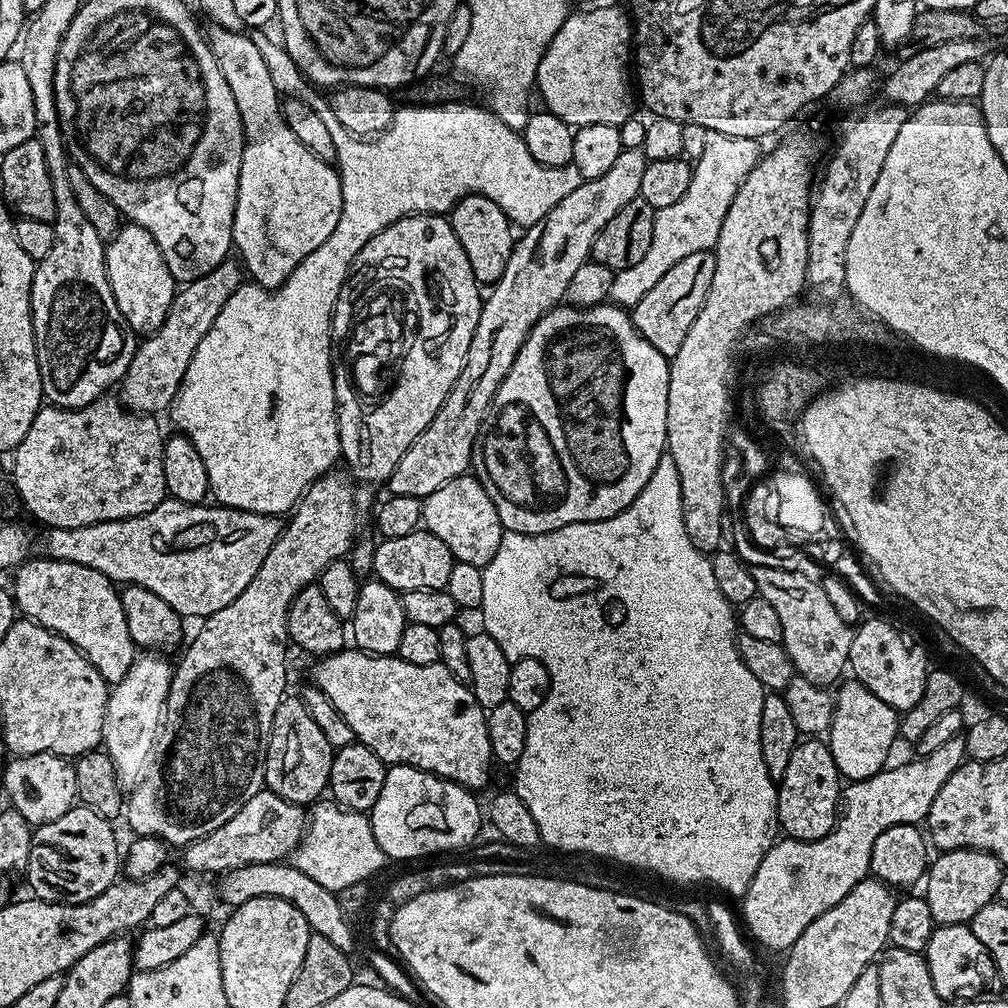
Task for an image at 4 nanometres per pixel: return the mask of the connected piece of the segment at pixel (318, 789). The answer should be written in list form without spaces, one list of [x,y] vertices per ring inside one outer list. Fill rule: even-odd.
[[[285,698],[281,700],[278,710],[274,710],[274,722],[268,735],[268,752],[264,756],[264,788],[278,794],[278,798],[286,798],[286,802],[301,806],[311,806],[325,795],[330,778],[330,766],[334,750],[330,742],[326,742],[326,734],[310,718],[310,710],[306,710],[303,699]]]

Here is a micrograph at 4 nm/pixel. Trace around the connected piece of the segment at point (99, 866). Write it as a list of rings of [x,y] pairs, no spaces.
[[[74,806],[62,818],[54,818],[54,822],[39,825],[33,831],[30,846],[30,862],[26,879],[35,895],[42,900],[55,904],[85,904],[90,898],[98,898],[102,890],[115,884],[122,872],[122,844],[116,841],[113,821],[94,814],[94,810],[83,806]]]

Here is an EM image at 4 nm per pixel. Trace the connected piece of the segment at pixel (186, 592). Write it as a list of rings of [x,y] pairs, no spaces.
[[[166,498],[154,506],[154,510],[134,518],[77,528],[48,528],[40,536],[39,555],[49,560],[90,566],[120,586],[137,584],[146,590],[154,590],[158,598],[170,602],[180,617],[203,618],[222,610],[222,606],[230,606],[230,602],[234,602],[234,598],[250,586],[254,574],[258,574],[258,566],[262,566],[262,558],[270,554],[270,546],[274,546],[281,531],[282,520],[278,516],[243,512],[237,508],[213,506],[208,502],[187,504],[175,498]]]

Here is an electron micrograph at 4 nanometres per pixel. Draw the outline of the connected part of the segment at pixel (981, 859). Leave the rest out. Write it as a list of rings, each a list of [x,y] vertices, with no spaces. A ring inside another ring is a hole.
[[[959,848],[940,852],[931,861],[926,873],[926,899],[930,914],[934,914],[937,925],[968,924],[982,910],[982,906],[993,903],[1000,895],[1000,883],[1006,874],[1005,865],[990,852],[979,852],[973,848]]]

